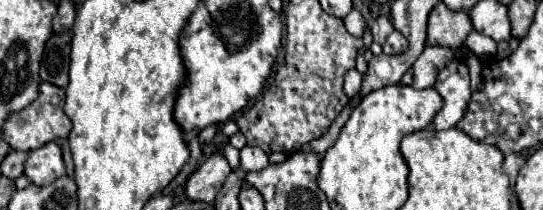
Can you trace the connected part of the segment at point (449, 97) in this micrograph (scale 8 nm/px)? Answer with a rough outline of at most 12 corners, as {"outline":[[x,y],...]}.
{"outline":[[453,60],[433,88],[443,108],[435,130],[453,128],[471,98],[467,64]]}

